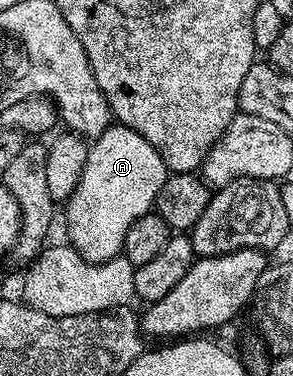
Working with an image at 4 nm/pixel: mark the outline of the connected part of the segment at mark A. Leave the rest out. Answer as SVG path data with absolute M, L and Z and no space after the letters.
M108 126L91 140L82 181L67 201L67 242L92 263L104 263L121 254L130 225L155 208L158 189L169 174L168 166L146 137L129 127Z

